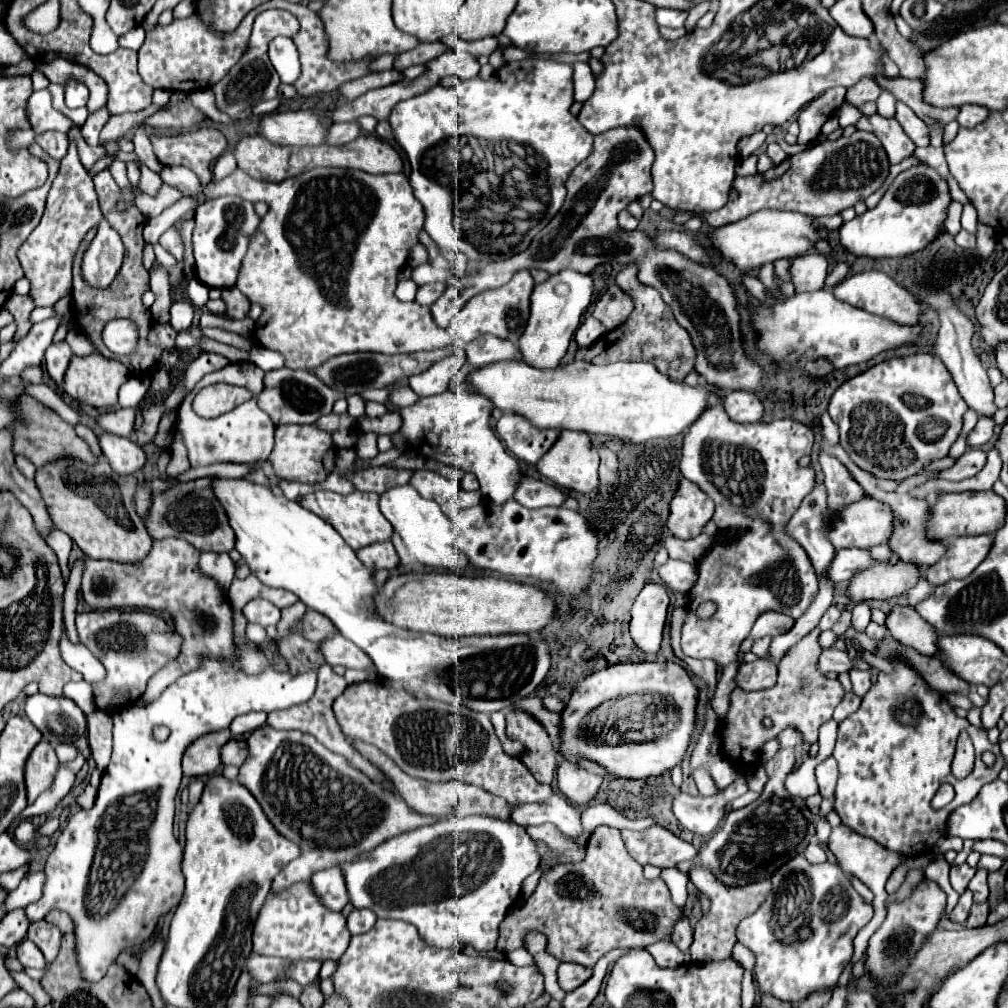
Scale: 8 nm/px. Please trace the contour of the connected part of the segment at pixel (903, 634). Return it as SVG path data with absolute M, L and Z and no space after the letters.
M893 606L887 614L885 626L897 642L911 646L927 656L937 654L937 632L933 632L933 626L925 622L911 606Z

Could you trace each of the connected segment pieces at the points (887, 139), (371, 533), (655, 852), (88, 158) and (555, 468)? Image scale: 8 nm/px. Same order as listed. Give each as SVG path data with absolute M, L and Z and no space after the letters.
M879 114L869 116L869 118L863 116L857 122L857 130L869 130L869 132L877 134L877 138L881 140L881 144L883 144L883 148L885 148L891 164L901 162L903 158L911 156L913 150L915 150L915 144L903 132L901 124L895 118L883 118Z
M315 490L315 492L305 494L299 500L299 504L317 516L325 516L325 522L329 522L353 550L359 550L367 544L373 544L379 540L389 540L393 533L397 534L393 526L385 520L385 516L379 512L377 498L379 498L379 494L359 492L359 490L353 494L347 494L347 496L337 494L337 492L327 492L327 490Z
M651 826L647 830L621 830L621 836L623 836L625 844L641 844L641 860L643 860L641 864L653 862L651 858L655 856L657 866L677 866L677 862L693 860L699 854L693 844L681 840L679 836L675 836L671 830L667 830L663 826Z
M75 126L73 128L73 132L69 132L69 138L77 138L77 146L79 146L79 158L81 158L81 164L85 166L85 170L87 172L91 172L91 168L93 168L93 164L105 154L105 150L103 150L103 146L95 146L95 148L91 148L91 146L87 146L85 142L83 142L83 138L81 138L81 134L79 134L81 130Z
M563 430L559 442L551 446L551 450L545 454L545 458L541 458L541 462L537 462L539 474L543 474L547 480L551 480L561 488L575 490L581 494L597 490L599 486L597 468L599 468L599 454L593 440L589 438L589 434L577 430Z

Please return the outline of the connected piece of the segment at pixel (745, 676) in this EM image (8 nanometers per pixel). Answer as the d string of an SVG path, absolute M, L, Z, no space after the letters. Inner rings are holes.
M755 660L751 664L741 664L737 672L737 686L751 690L767 690L777 684L777 664L771 660Z

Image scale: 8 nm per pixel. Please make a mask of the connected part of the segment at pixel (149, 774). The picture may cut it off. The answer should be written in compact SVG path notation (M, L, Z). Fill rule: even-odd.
M235 652L235 660L233 662L201 662L201 668L195 670L195 672L189 672L185 676L181 676L175 684L171 684L169 688L165 688L161 692L161 696L157 700L153 700L149 706L143 706L143 708L137 708L137 706L127 706L119 712L113 714L113 754L111 754L111 762L109 766L105 768L103 772L103 778L101 778L101 786L99 786L99 794L97 794L97 800L95 800L95 806L91 810L79 810L71 816L71 820L67 822L67 828L61 832L61 836L57 838L57 844L53 848L53 852L49 854L47 858L47 864L45 864L45 874L47 874L47 884L43 888L43 896L41 900L37 900L35 904L29 904L25 908L27 912L27 918L31 922L35 920L41 920L51 908L59 908L63 912L67 912L73 922L75 922L75 934L77 934L77 954L79 954L79 966L81 966L81 974L85 974L85 978L89 978L91 982L97 982L105 976L105 970L109 968L111 962L117 960L117 956L121 954L121 950L129 948L129 946L141 946L155 930L157 926L157 920L161 914L167 914L173 906L177 906L177 902L181 900L181 894L183 894L183 874L181 874L181 846L177 842L177 838L173 836L173 812L175 812L175 794L179 790L179 784L181 784L181 758L185 754L185 750L189 748L191 742L195 742L197 738L205 736L205 734L211 734L211 732L219 732L219 730L225 730L229 728L231 720L235 716L241 716L241 714L247 714L247 712L255 712L255 710L263 710L263 712L273 712L273 710L287 710L291 706L297 706L297 704L303 704L307 700L313 698L313 692L317 688L317 674L315 672L309 672L309 674L301 674L301 676L291 676L289 672L287 674L279 674L275 672L271 666L267 666L267 670L259 676L247 676L241 672L241 666L237 666L237 652ZM157 724L163 724L163 726L169 726L171 734L165 742L155 742L153 736L151 736L151 730L153 726ZM111 806L117 806L117 816L111 816L107 820L117 820L117 822L107 822L109 826L103 824L103 816L107 814L107 810ZM101 836L111 836L111 842L113 842L113 836L121 838L123 836L123 848L115 848L117 844L101 844Z

